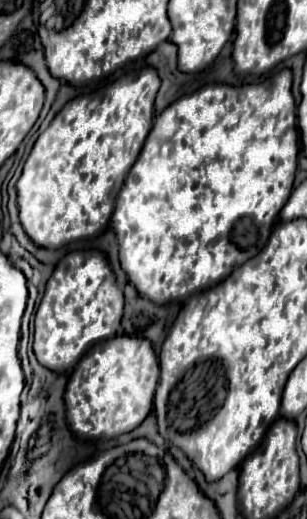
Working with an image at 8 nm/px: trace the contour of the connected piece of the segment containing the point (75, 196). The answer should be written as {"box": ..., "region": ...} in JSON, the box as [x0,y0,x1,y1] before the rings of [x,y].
{"box":[17,68,159,250],"region":[[[145,68],[137,80],[127,80],[125,84],[113,82],[97,94],[87,96],[87,100],[85,96],[75,98],[65,104],[51,126],[37,138],[17,182],[21,226],[37,246],[57,250],[73,240],[91,238],[107,228],[115,208],[115,198],[153,126],[153,104],[159,84],[157,72]]]}

